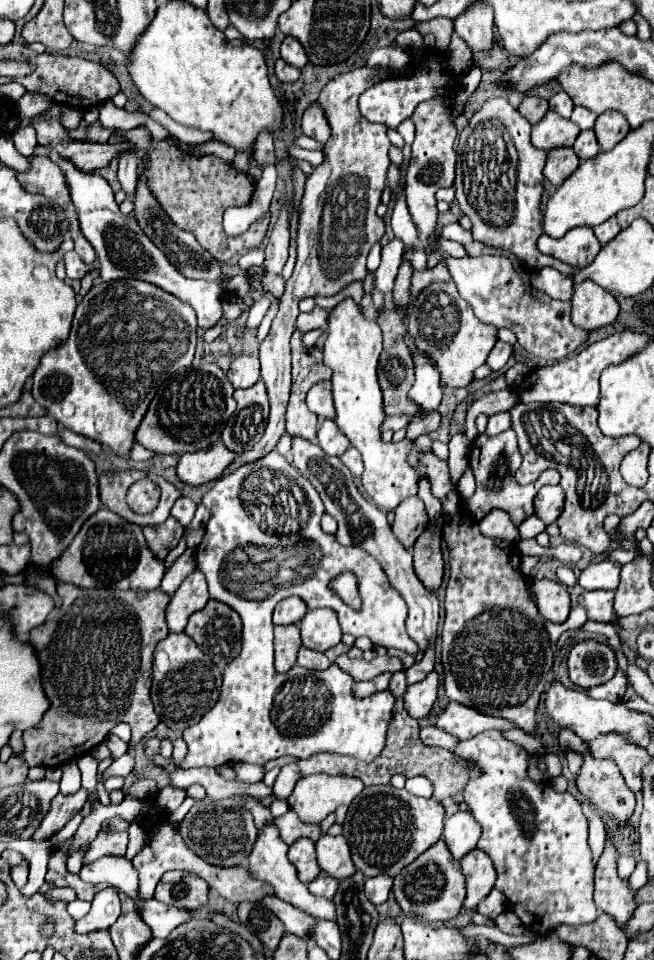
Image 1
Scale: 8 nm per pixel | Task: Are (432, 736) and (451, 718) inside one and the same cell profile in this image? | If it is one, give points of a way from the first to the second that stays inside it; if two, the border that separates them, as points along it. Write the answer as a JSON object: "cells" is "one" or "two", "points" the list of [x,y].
{"cells":"two","points":[[433,724],[435,726],[438,726],[441,730],[446,731],[446,733],[455,735],[458,739],[461,740]]}

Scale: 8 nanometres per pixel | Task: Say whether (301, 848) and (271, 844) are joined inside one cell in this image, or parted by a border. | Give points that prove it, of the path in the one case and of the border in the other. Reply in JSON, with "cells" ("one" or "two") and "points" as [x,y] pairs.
{"cells":"two","points":[[289,846],[287,852],[288,859],[294,864],[294,867],[296,867],[300,881],[302,881],[302,883],[307,884]]}

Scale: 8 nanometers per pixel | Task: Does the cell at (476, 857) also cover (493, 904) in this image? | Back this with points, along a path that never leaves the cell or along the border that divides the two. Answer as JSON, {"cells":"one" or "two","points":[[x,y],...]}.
{"cells":"two","points":[[475,909],[480,904],[480,901],[482,901],[482,899],[485,899],[490,894],[490,891],[492,891],[493,888],[495,888]]}

